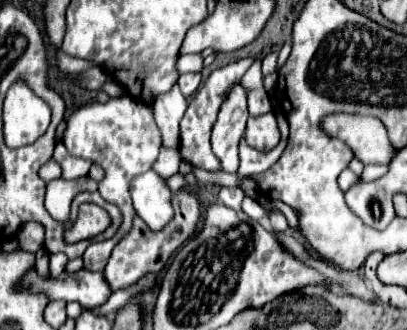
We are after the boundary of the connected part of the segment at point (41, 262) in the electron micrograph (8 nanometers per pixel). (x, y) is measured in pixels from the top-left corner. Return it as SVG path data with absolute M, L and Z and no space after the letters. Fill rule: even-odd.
M40 247L40 249L36 251L36 273L38 273L40 277L44 277L44 279L50 277L50 269L48 269L48 253L46 253L44 247Z

